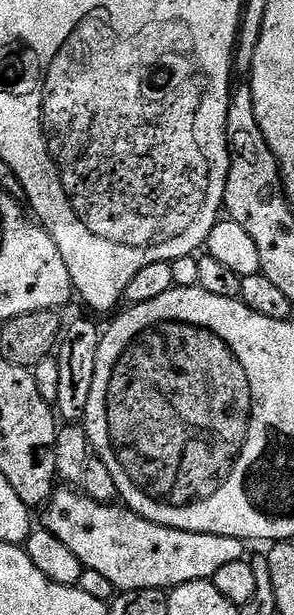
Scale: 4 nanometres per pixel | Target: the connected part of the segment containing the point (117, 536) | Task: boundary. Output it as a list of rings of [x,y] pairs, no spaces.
[[[77,489],[63,490],[65,491],[54,490],[49,502],[43,508],[44,530],[59,537],[59,541],[63,541],[63,545],[67,545],[67,549],[71,549],[71,553],[75,553],[75,557],[79,557],[85,570],[94,571],[107,577],[107,581],[111,581],[111,585],[118,592],[138,591],[139,589],[172,589],[200,579],[209,581],[212,580],[215,573],[219,573],[219,569],[223,569],[223,565],[246,558],[246,544],[235,537],[171,529],[147,521],[124,505],[100,503],[90,499],[88,495]]]

